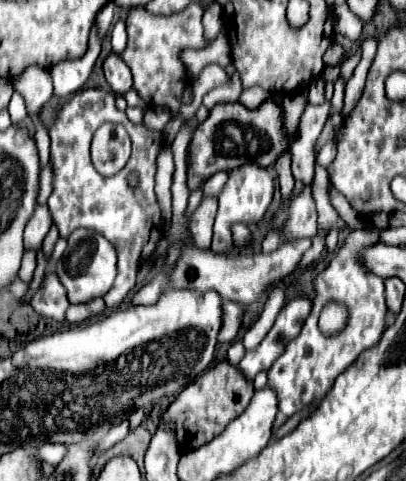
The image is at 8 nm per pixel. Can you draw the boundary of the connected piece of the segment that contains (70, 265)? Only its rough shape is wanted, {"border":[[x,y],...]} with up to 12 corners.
{"border":[[77,229],[57,263],[71,303],[103,297],[117,275],[115,247]]}

